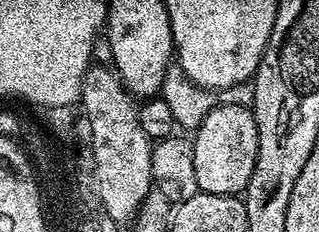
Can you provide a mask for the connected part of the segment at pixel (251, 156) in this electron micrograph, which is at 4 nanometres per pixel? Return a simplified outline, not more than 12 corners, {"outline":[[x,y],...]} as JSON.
{"outline":[[218,103],[191,139],[200,191],[244,193],[259,134],[252,107]]}

